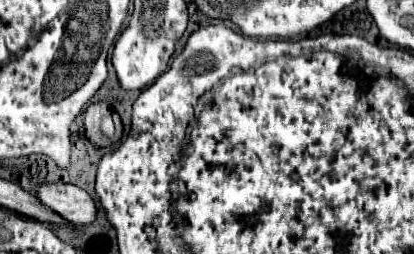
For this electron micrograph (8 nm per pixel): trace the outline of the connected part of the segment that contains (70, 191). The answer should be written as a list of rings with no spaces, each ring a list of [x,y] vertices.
[[[44,184],[38,188],[36,196],[42,204],[54,208],[62,218],[72,224],[84,226],[96,220],[96,204],[90,194],[72,184]]]

